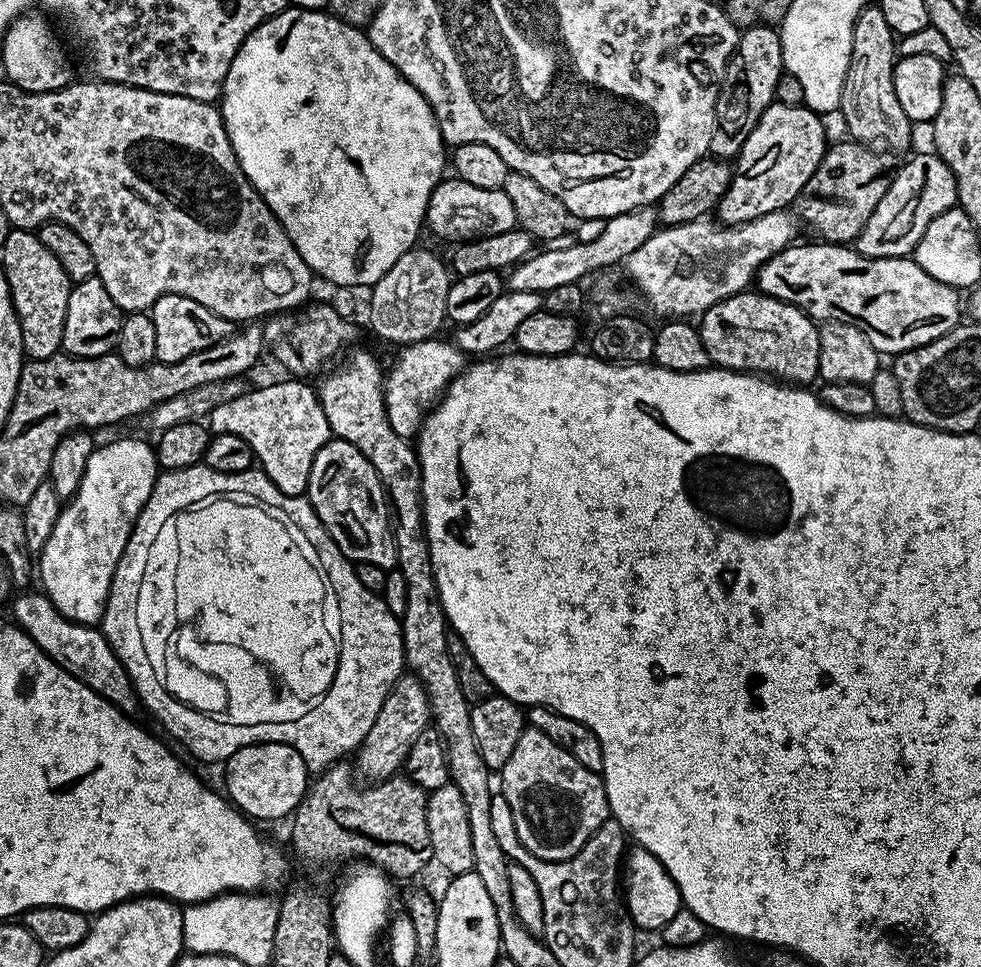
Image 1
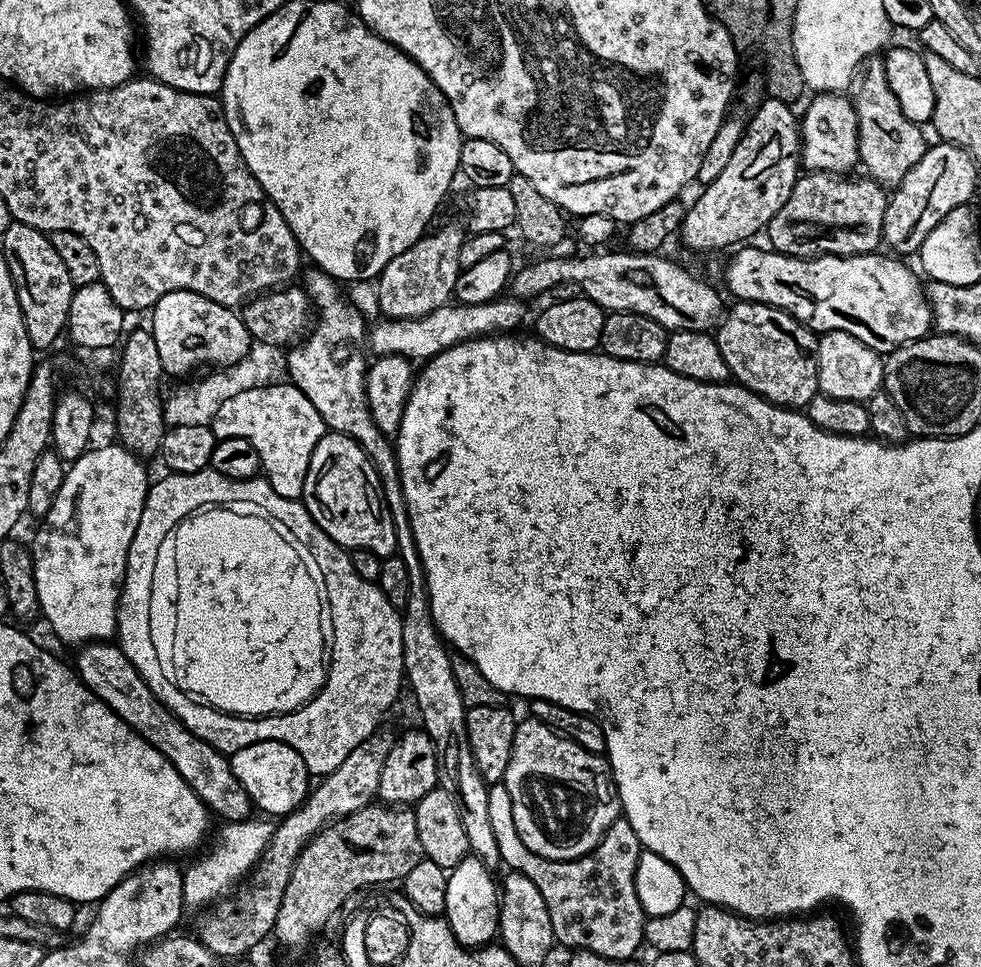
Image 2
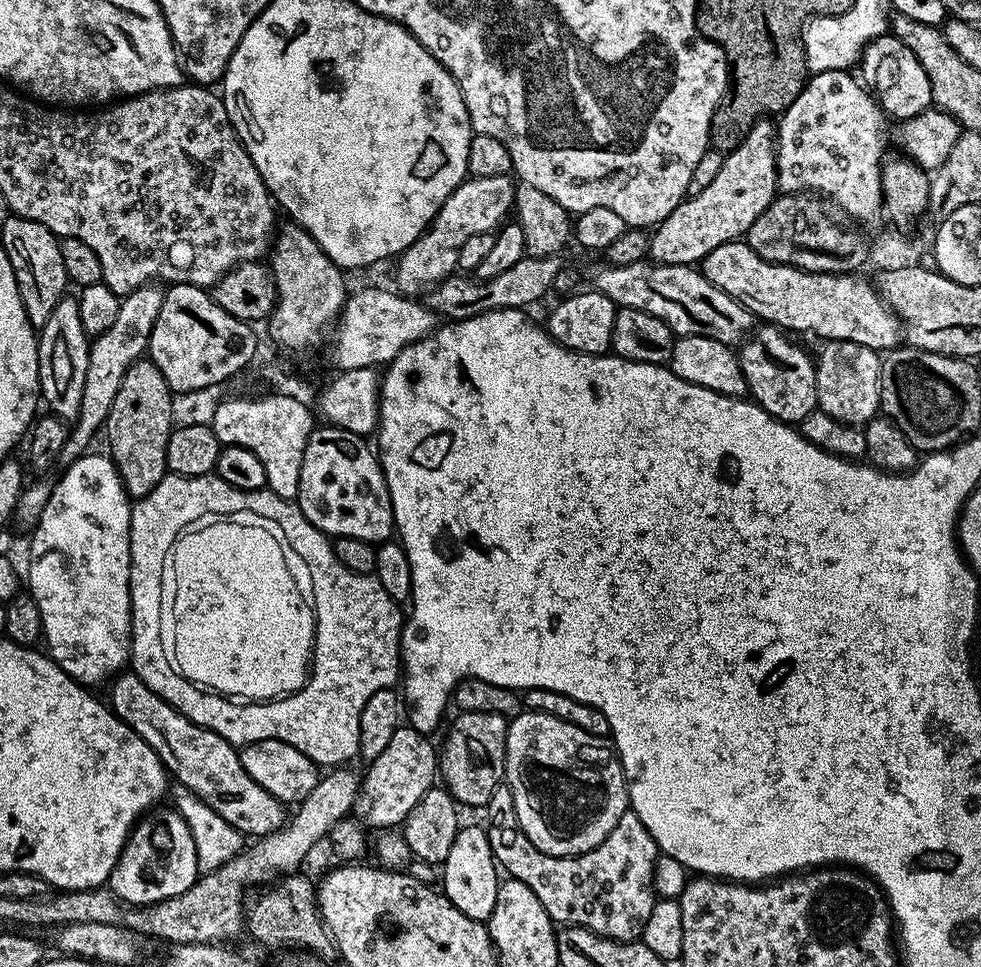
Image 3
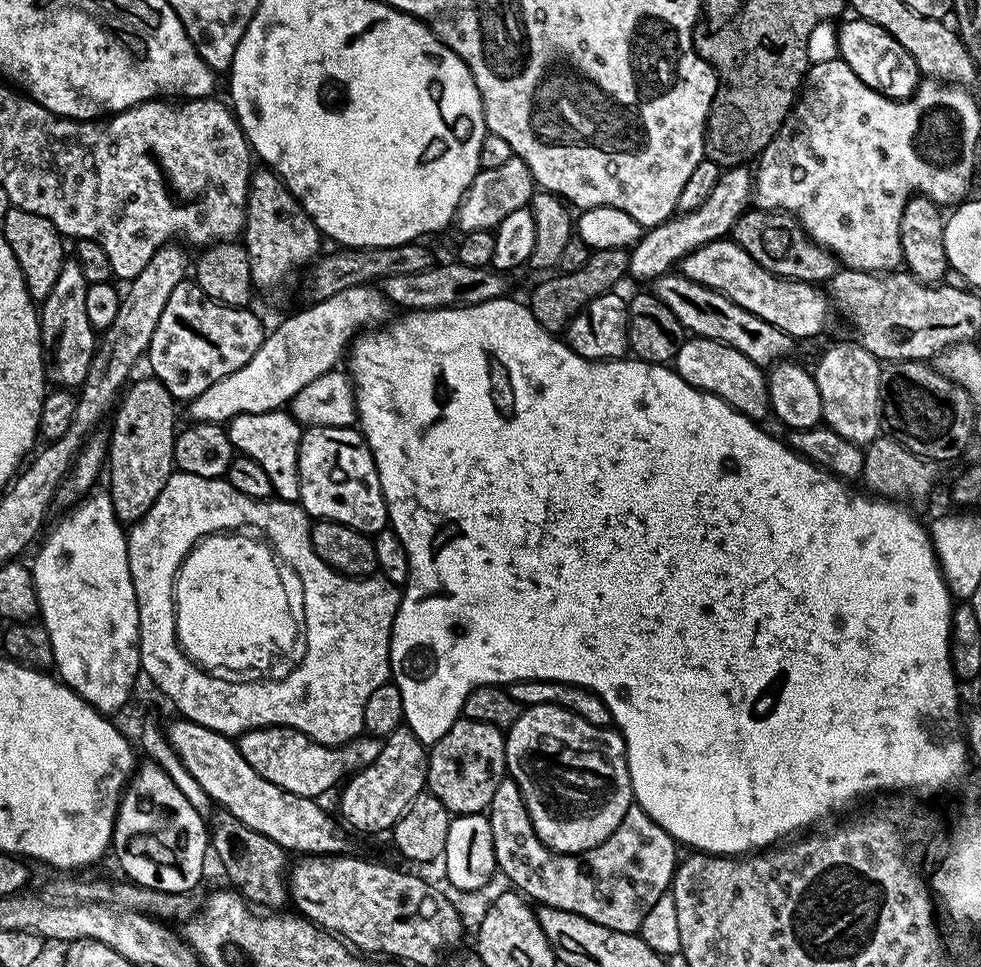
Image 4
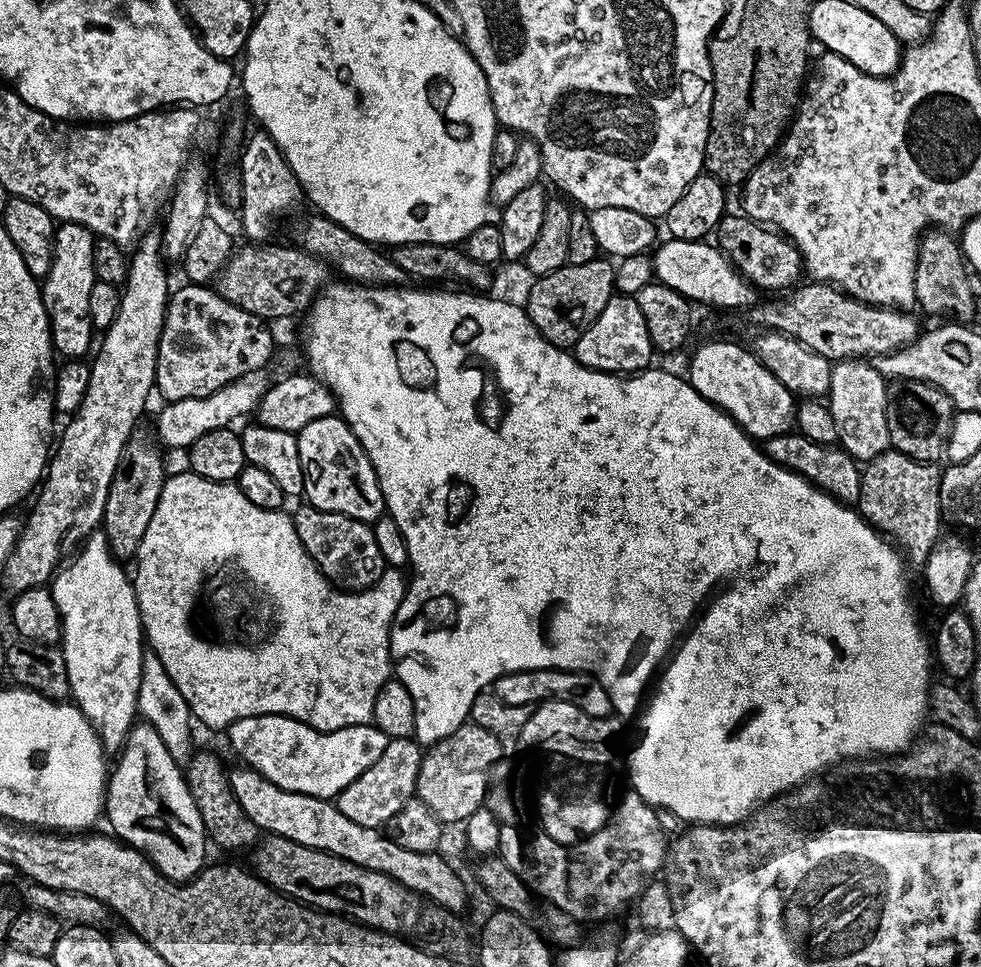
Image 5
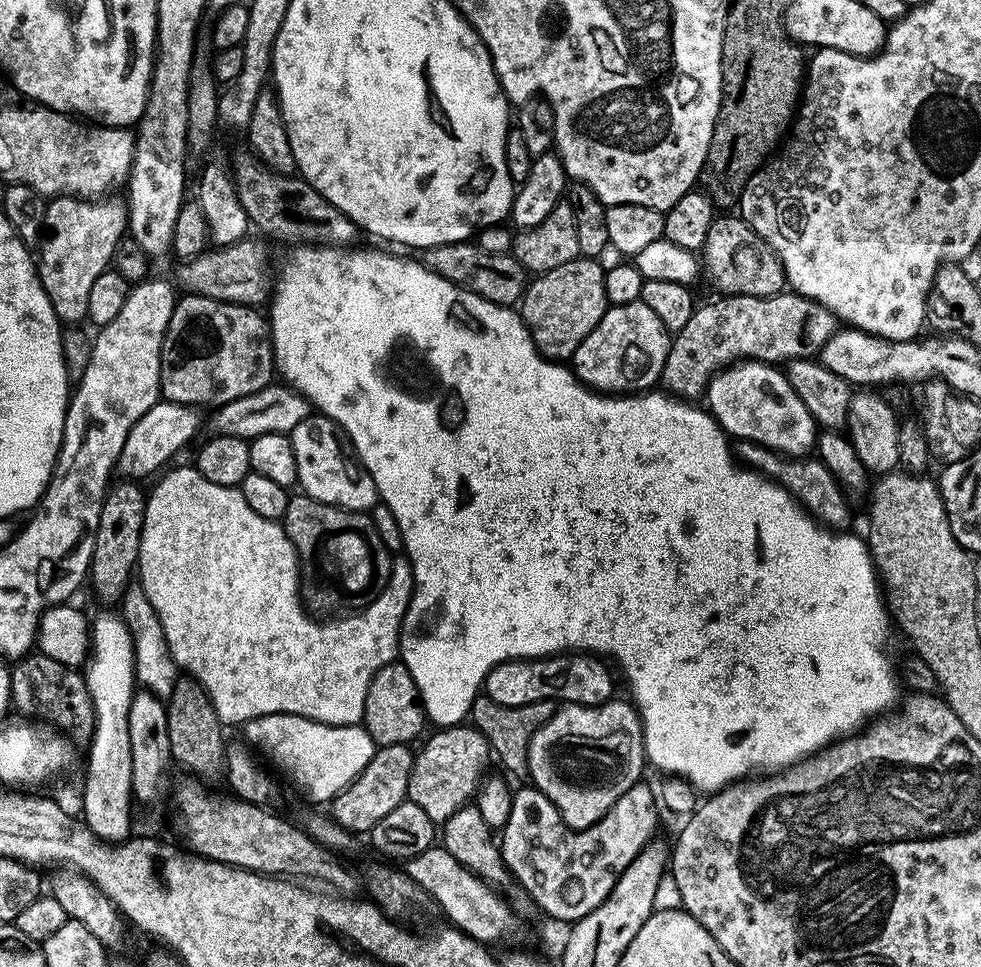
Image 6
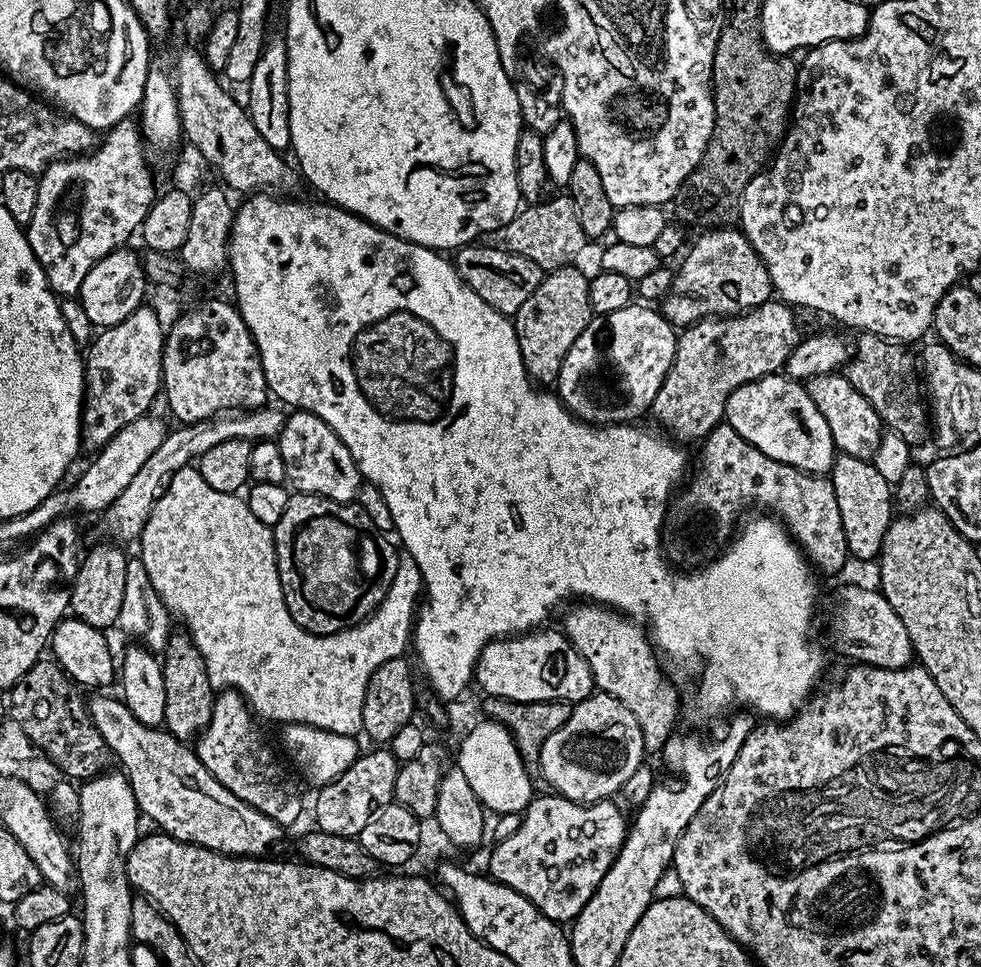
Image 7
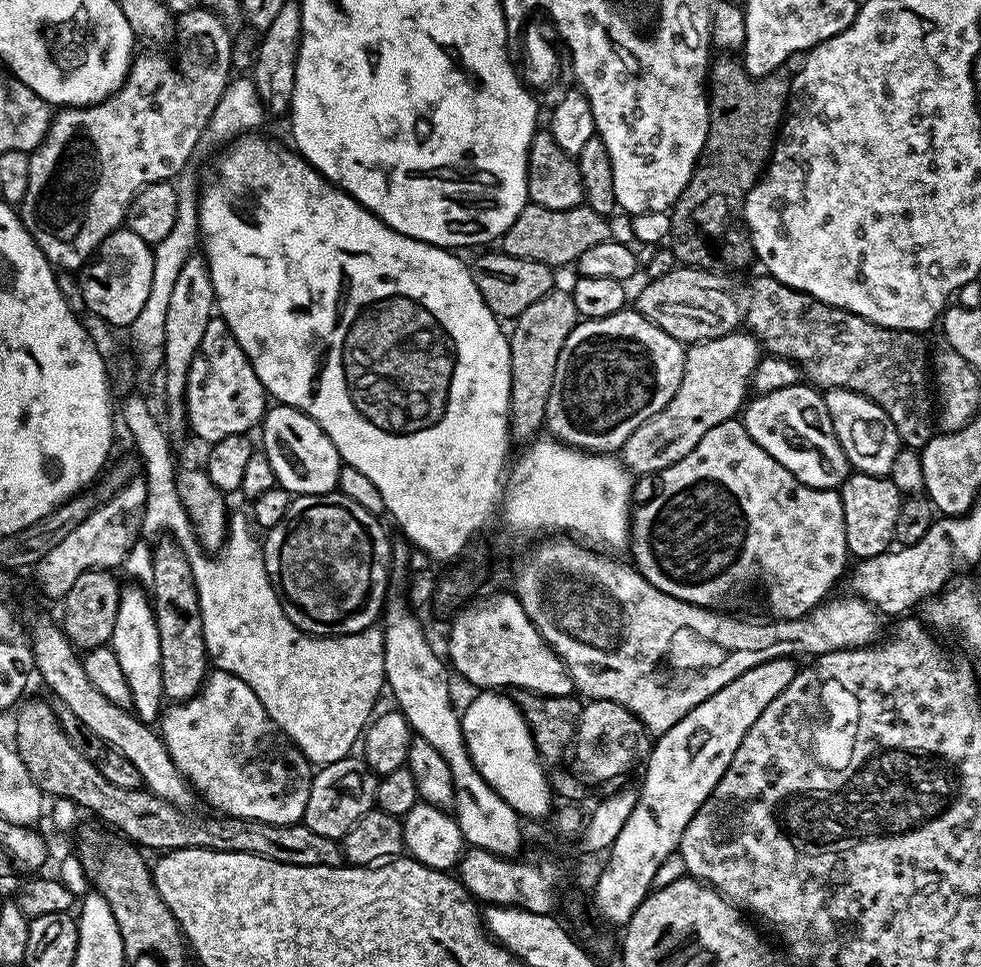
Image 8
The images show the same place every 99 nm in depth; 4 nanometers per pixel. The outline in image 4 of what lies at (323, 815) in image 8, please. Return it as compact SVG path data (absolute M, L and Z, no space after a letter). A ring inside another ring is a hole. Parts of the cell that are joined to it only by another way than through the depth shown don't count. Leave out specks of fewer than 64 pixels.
M407 726L398 727L383 737L378 758L365 764L343 785L345 788L340 796L339 812L342 820L344 815L343 823L349 829L357 828L360 832L387 833L392 829L410 802L414 802L414 798L425 791L428 782L428 753L426 745Z

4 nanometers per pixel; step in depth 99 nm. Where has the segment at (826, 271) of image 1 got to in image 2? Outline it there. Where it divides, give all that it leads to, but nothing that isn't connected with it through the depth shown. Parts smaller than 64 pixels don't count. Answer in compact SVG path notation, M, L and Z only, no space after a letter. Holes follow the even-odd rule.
M740 246L731 253L732 261L728 264L728 269L725 270L724 276L728 279L728 288L736 295L737 301L749 300L755 304L769 304L778 310L782 310L786 314L790 314L796 320L801 320L808 328L812 329L817 334L825 332L833 332L834 330L842 330L846 334L854 334L854 338L858 338L858 342L862 342L866 346L870 346L875 352L887 354L893 352L896 348L901 348L903 344L909 344L915 340L921 340L923 336L929 335L933 331L932 323L932 306L928 302L925 285L920 285L921 277L911 272L906 265L903 264L903 259L893 258L891 255L880 256L881 254L869 254L866 256L811 256L808 260L803 260L797 256L787 256L781 252L773 252L767 247L748 248L752 246Z

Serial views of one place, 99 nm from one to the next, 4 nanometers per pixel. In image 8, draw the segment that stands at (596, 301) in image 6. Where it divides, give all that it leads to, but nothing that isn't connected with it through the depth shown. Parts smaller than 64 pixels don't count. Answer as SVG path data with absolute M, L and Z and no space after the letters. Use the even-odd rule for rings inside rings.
M568 290L548 292L515 317L512 332L510 328L507 333L510 346L508 431L513 441L531 441L539 433L536 431L545 427L546 406L550 402L550 390L554 390L554 370L558 370L558 354L562 354L566 338L570 338L580 319L580 312Z

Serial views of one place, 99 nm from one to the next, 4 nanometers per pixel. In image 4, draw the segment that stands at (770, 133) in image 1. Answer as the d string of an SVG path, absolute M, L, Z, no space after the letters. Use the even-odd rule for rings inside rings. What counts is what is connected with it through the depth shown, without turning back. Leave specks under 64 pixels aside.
M741 166L721 171L720 181L714 186L714 190L710 190L710 198L706 198L706 202L702 202L702 206L698 210L673 215L672 219L665 220L663 224L647 229L644 235L640 237L639 242L632 245L628 253L628 276L631 279L654 282L659 276L669 275L681 260L685 260L690 253L698 250L698 246L706 246L715 240L725 239L738 222L740 215L749 211L750 201L753 196L754 176L747 167Z

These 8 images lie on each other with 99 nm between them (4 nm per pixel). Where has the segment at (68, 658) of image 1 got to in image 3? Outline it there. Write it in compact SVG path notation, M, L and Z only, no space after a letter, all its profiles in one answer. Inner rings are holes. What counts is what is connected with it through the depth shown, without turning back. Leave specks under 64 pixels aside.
M124 670L111 681L112 700L110 707L119 720L132 725L132 729L146 741L158 754L177 784L186 786L214 814L226 818L230 826L234 826L248 838L259 838L277 832L286 823L286 808L274 794L262 790L240 761L240 753L226 738L214 734L214 730L198 726L190 718L186 718L175 708L171 708L163 698L147 688L131 670Z

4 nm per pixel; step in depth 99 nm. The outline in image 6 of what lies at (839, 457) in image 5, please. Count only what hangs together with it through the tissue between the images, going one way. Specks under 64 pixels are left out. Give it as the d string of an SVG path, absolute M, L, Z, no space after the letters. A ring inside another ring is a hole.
M740 440L735 445L734 452L747 467L763 472L765 476L788 489L821 524L833 530L844 530L849 527L848 523L852 520L852 512L848 509L847 498L849 497L840 481L832 475L832 471L825 466L823 460L785 456L773 452L770 448L765 448L763 444L756 444L752 440Z

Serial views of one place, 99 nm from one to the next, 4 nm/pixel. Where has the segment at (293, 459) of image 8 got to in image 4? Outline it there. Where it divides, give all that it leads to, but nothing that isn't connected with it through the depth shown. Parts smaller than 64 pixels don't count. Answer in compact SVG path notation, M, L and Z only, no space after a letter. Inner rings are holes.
M355 427L351 428L309 428L300 437L299 505L316 520L333 520L342 526L350 526L365 534L383 532L389 527L388 507L380 489L380 479L372 452L364 441L363 435Z

